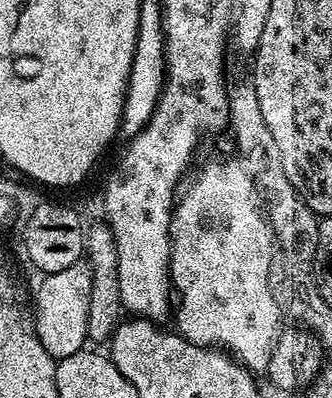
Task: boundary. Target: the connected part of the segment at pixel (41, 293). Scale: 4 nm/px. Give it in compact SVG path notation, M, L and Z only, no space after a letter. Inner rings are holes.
M86 261L69 264L69 268L61 268L61 272L43 274L43 283L33 294L33 313L35 331L45 344L45 352L56 360L65 356L73 356L73 352L84 349L88 345L87 321L89 320L89 296L93 292L95 276L92 267Z

